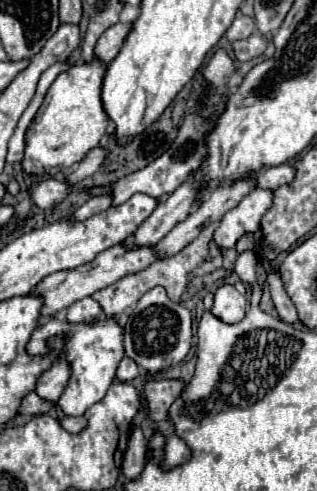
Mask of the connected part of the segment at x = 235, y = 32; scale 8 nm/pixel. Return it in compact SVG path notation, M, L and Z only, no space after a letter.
M239 16L233 20L231 28L227 30L225 38L229 42L235 42L235 40L243 40L243 38L249 38L251 34L255 32L255 20L249 18L249 16Z

